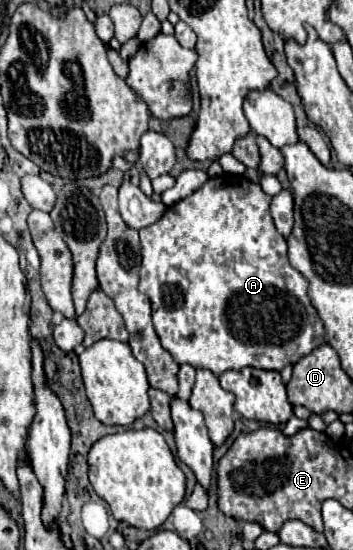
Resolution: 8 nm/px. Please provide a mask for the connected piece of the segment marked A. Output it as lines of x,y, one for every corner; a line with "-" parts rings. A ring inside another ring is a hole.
223,173
219,177
211,177
205,181
205,185
201,189
197,189
193,195
177,201
175,205
171,205
159,221
155,221
149,227
143,227
139,231
141,235
141,281
139,281
139,291
143,295
149,297
151,307
153,307
153,325
155,331
161,339
161,345
173,355
173,359
183,365
193,365
195,369
209,369
213,375
221,375
229,369
243,369
243,367
259,367
259,369
273,369
273,371
281,371
285,365
293,365
295,361
299,361
303,355
311,353
315,347
319,347
319,343
325,341
325,329
323,323
315,311
315,307
311,305
311,299
307,295
307,279
291,267
289,259
287,259
287,241
285,237
275,229
273,219
269,215
269,205
271,205
271,197
267,193
263,193
263,189
259,187
259,183
249,181
243,175
229,175

